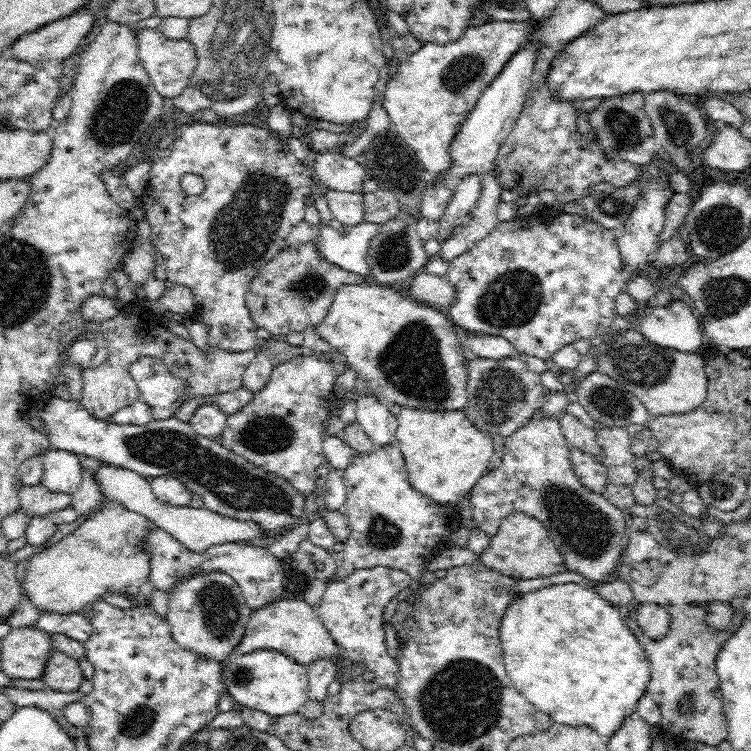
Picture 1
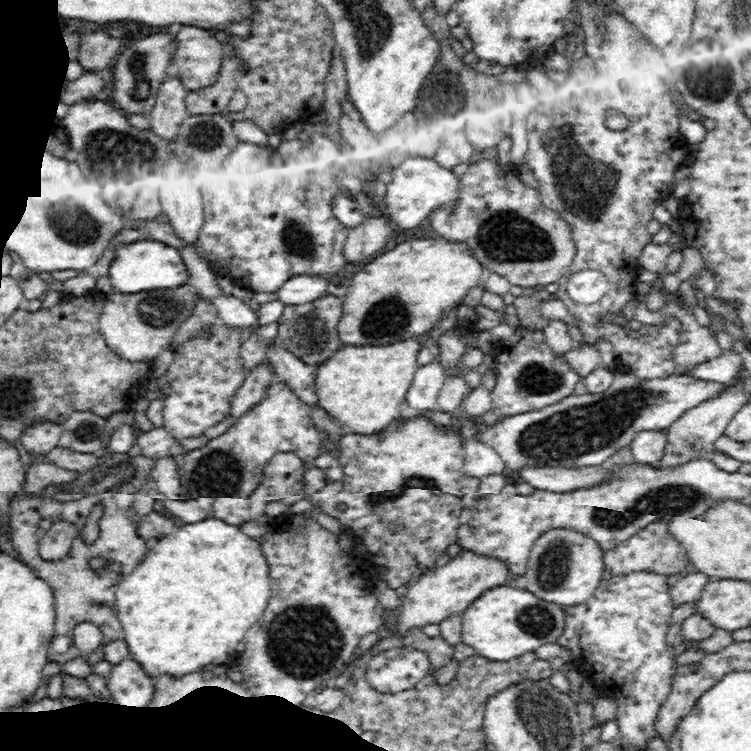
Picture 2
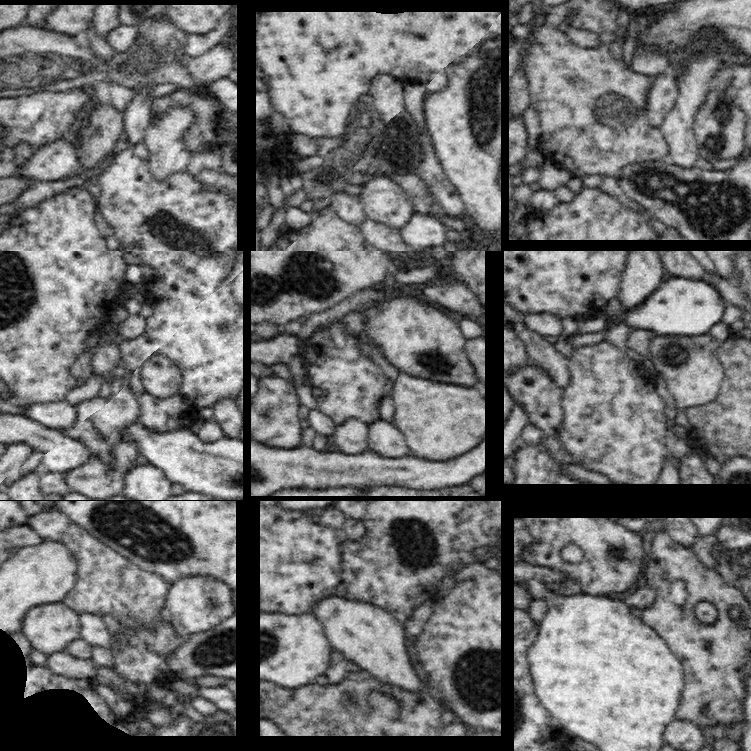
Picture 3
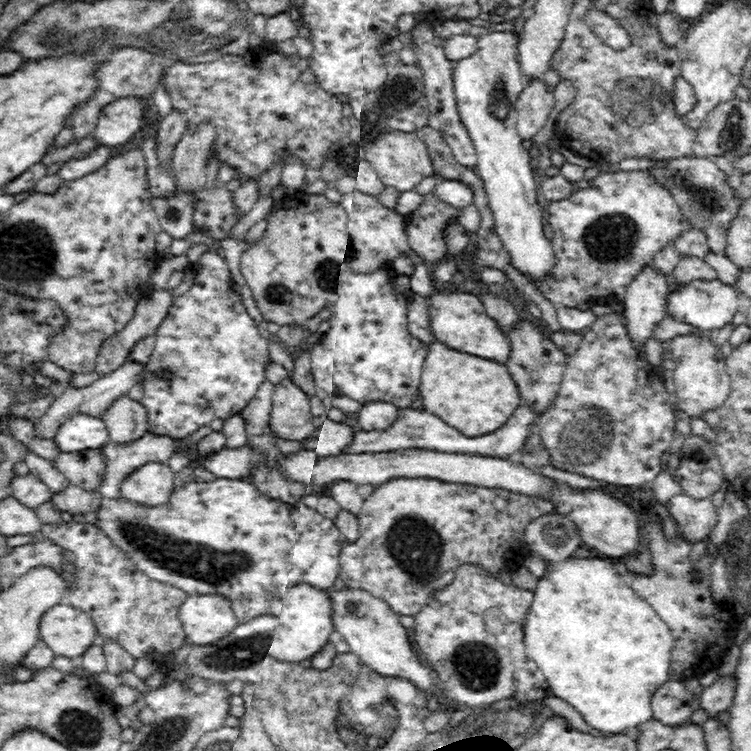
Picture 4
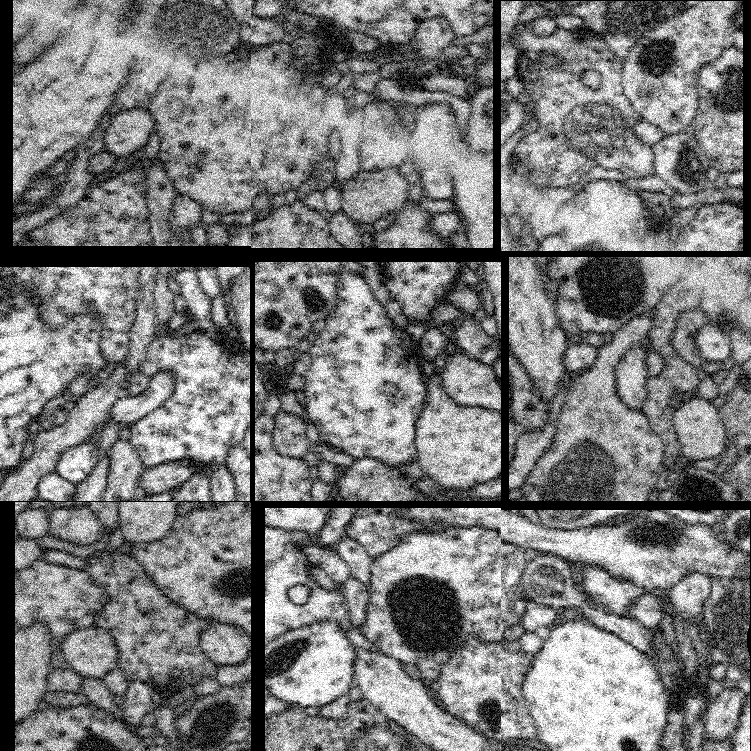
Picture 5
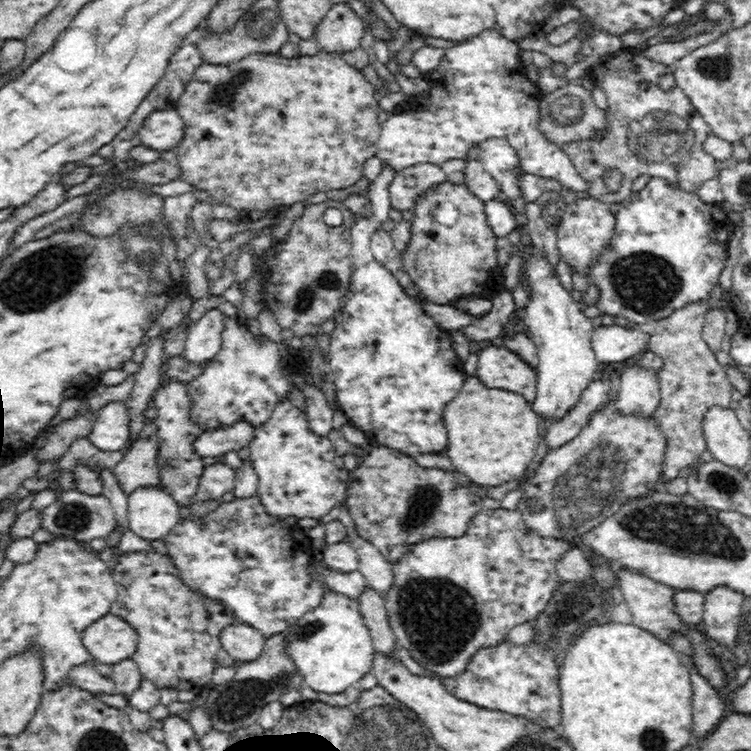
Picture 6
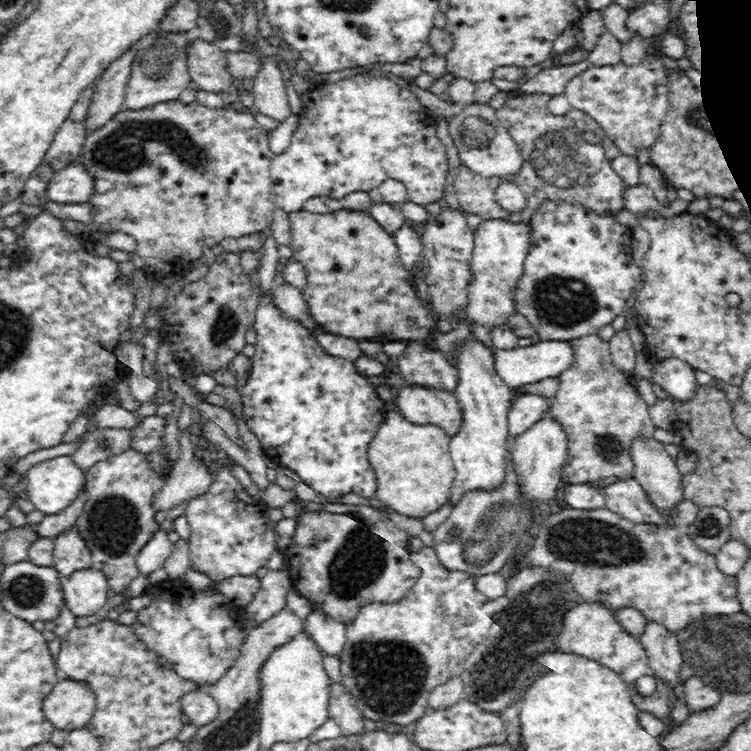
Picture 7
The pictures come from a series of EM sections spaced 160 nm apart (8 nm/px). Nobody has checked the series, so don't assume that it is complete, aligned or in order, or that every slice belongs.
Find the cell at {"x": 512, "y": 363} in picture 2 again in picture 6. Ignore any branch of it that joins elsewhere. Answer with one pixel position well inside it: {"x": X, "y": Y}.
{"x": 321, "y": 416}

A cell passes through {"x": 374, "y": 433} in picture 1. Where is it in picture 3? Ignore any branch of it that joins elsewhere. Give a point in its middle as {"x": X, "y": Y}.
{"x": 384, "y": 439}

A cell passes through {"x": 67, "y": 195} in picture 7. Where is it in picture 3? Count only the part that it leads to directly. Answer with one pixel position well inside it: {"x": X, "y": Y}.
{"x": 51, "y": 162}

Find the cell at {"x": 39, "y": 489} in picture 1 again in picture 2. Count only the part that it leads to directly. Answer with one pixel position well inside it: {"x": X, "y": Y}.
{"x": 749, "y": 452}

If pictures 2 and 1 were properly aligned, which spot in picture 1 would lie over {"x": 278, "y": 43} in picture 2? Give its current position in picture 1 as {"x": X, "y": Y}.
{"x": 555, "y": 106}

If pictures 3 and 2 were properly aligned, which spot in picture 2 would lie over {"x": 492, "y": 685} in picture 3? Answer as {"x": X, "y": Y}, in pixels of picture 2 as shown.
{"x": 296, "y": 648}

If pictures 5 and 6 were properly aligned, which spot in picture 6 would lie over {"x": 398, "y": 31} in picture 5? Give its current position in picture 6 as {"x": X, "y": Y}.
{"x": 457, "y": 38}

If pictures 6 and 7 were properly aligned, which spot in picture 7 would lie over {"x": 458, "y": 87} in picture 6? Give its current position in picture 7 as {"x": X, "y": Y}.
{"x": 352, "y": 122}

